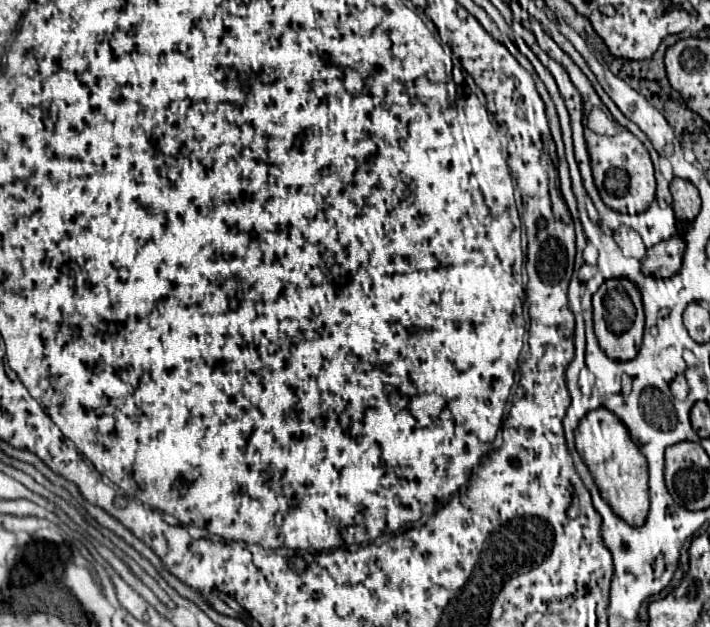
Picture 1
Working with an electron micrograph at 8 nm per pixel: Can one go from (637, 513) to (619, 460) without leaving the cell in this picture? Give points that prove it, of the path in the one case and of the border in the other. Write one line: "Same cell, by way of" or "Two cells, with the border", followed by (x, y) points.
Same cell, by way of (634, 476)

